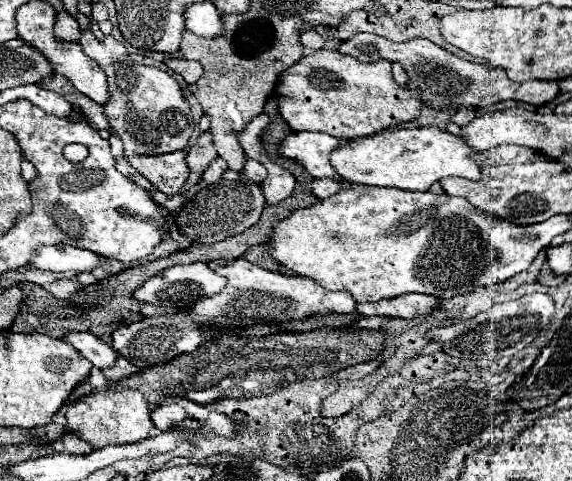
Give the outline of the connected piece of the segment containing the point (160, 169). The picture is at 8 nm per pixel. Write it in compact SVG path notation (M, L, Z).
M176 151L176 153L166 153L166 155L136 155L128 159L130 165L144 175L158 191L166 195L174 195L180 191L182 183L186 183L186 153Z

